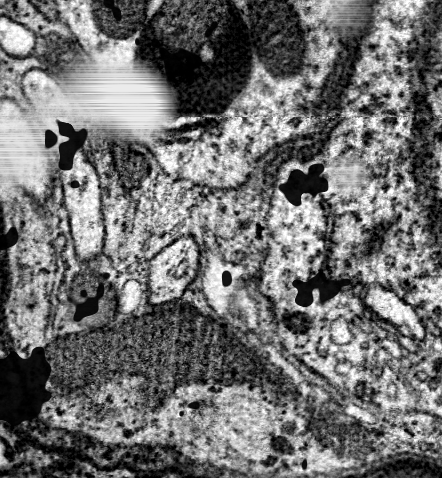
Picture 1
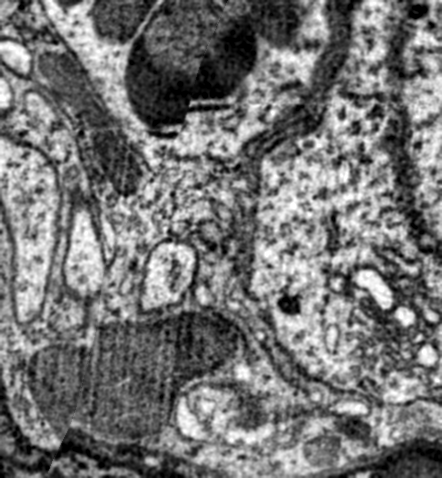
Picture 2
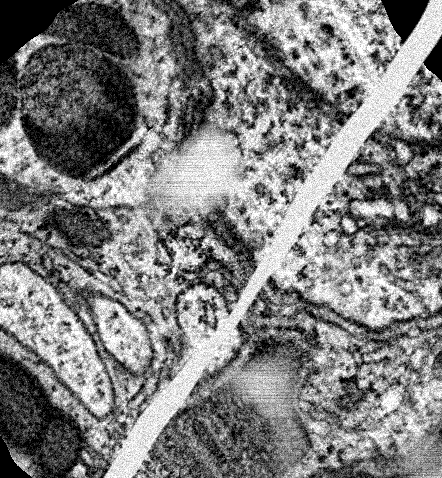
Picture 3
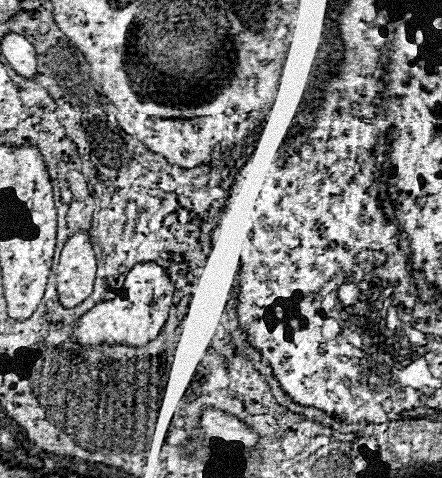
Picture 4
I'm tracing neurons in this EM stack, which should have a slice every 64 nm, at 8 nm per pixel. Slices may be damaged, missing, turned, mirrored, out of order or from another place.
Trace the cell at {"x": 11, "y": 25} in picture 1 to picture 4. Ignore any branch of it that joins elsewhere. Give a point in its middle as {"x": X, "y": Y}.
{"x": 22, "y": 55}

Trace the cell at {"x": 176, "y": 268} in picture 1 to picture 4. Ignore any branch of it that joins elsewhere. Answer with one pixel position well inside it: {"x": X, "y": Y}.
{"x": 135, "y": 317}

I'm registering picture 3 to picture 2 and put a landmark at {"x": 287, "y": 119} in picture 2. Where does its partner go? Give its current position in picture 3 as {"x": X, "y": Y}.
{"x": 194, "y": 111}

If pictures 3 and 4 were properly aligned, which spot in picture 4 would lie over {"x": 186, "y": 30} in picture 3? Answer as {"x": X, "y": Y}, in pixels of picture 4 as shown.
{"x": 339, "y": 71}

